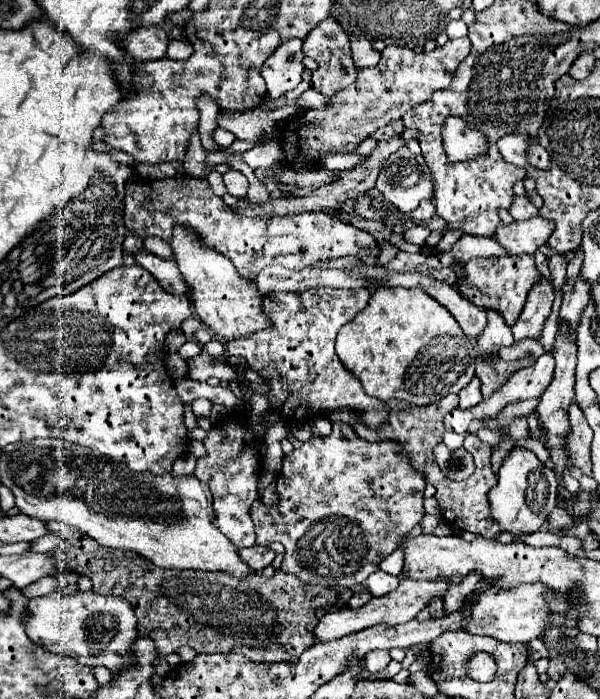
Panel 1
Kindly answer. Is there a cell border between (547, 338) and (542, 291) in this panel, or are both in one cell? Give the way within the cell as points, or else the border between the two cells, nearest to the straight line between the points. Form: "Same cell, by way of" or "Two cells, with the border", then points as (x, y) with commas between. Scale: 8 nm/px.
Two cells, with the border (538, 340), (542, 334), (545, 321), (551, 314), (552, 306), (555, 299), (555, 290)

